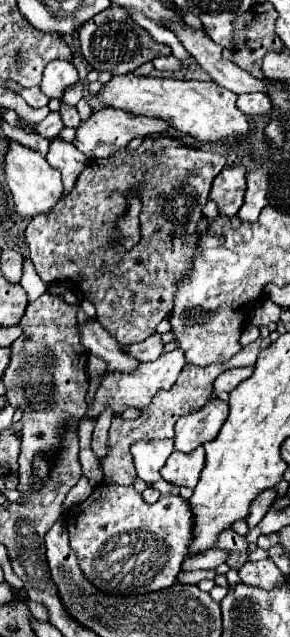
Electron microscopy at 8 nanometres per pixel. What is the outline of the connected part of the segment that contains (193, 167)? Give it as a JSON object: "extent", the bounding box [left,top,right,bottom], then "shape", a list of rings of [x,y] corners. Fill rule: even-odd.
{"extent":[26,136,226,344],"shape":[[[146,136],[134,150],[124,148],[116,154],[110,154],[106,160],[90,160],[84,172],[78,176],[74,190],[56,204],[56,210],[52,210],[52,214],[36,214],[36,218],[32,218],[26,228],[30,260],[38,276],[46,284],[64,280],[78,292],[80,298],[90,300],[98,312],[96,320],[116,338],[118,344],[134,344],[146,340],[156,332],[160,320],[170,314],[176,284],[180,282],[180,278],[184,278],[186,270],[190,270],[188,262],[192,260],[198,240],[198,234],[192,232],[196,232],[198,218],[202,216],[202,204],[206,204],[212,180],[220,174],[224,164],[226,158],[220,154],[182,146],[180,142],[166,136],[160,136],[156,140],[154,136]],[[130,188],[138,188],[138,196],[142,200],[142,240],[130,252],[114,246],[106,248],[104,244],[112,242],[116,234],[116,220],[126,212],[126,192]]]}

